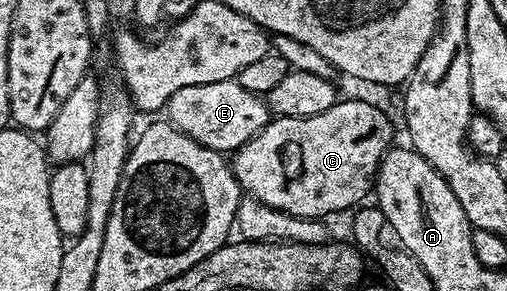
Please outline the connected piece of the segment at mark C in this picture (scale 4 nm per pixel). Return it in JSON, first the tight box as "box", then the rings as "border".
{"box":[232,99,395,220],"border":[[[354,99],[340,100],[317,116],[275,117],[261,132],[252,136],[252,140],[233,151],[232,165],[238,185],[249,197],[294,217],[322,220],[326,218],[325,214],[353,211],[367,201],[366,193],[371,193],[382,157],[395,145],[394,126],[390,118],[389,113],[374,104]]]}

